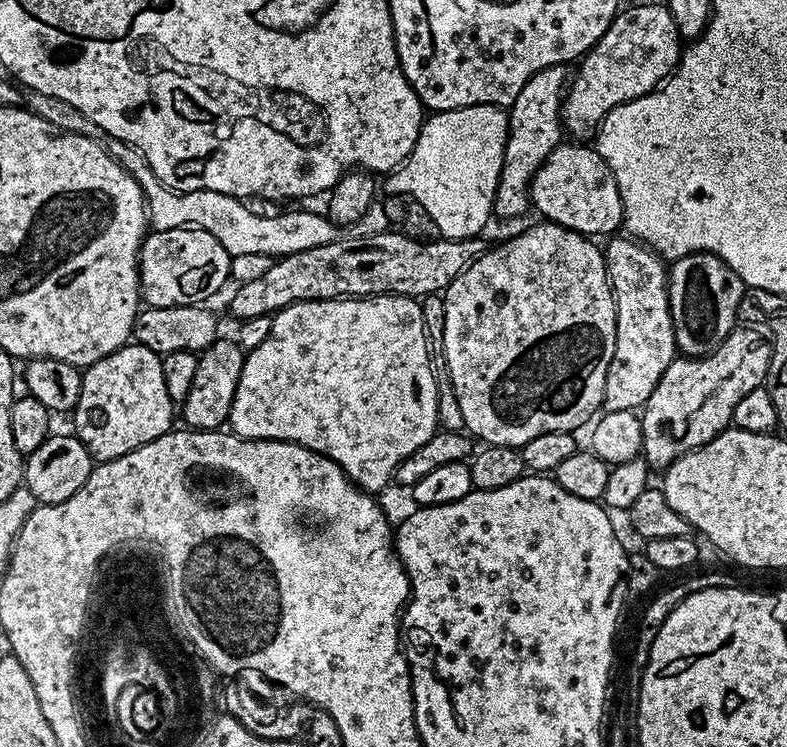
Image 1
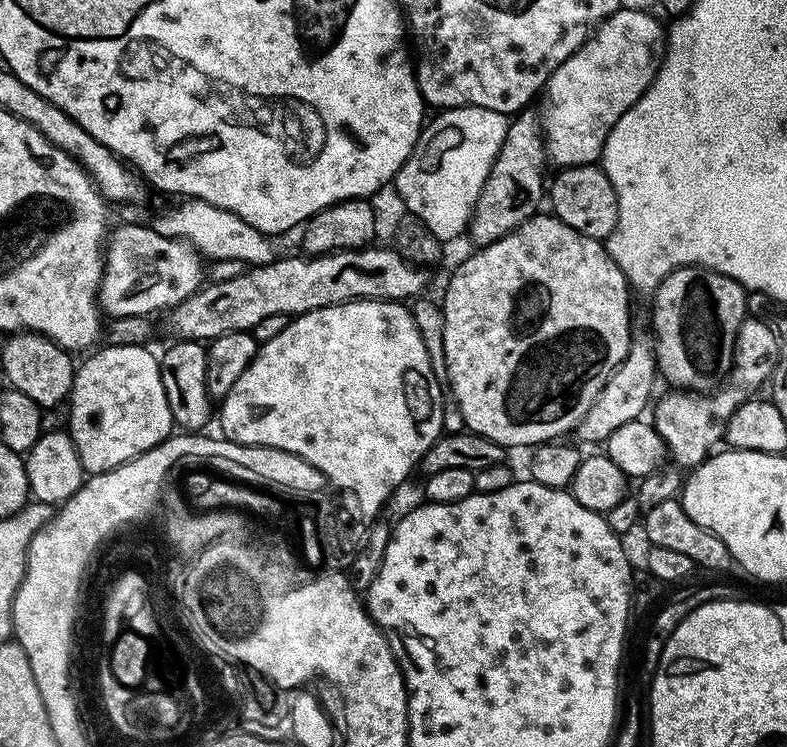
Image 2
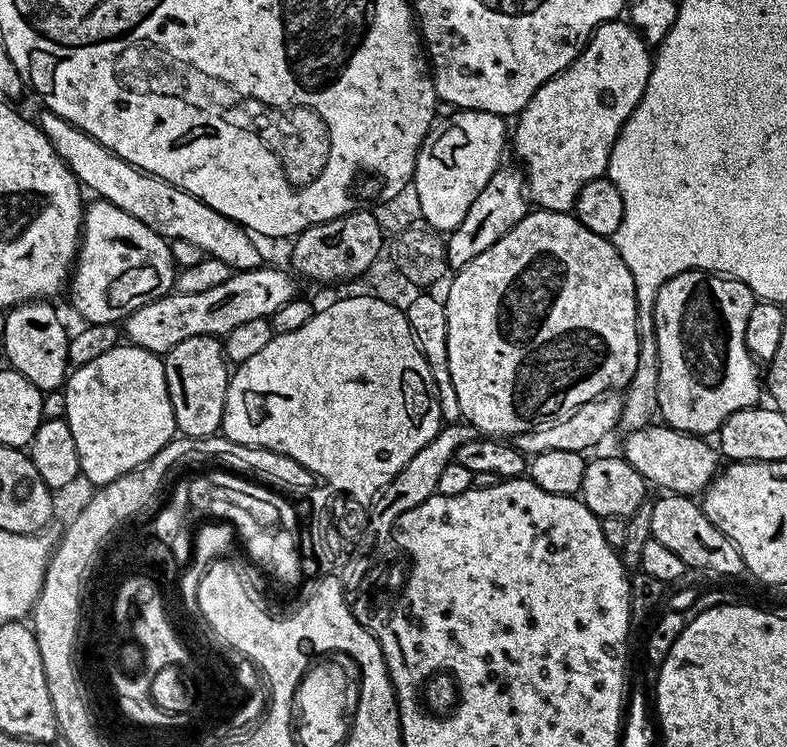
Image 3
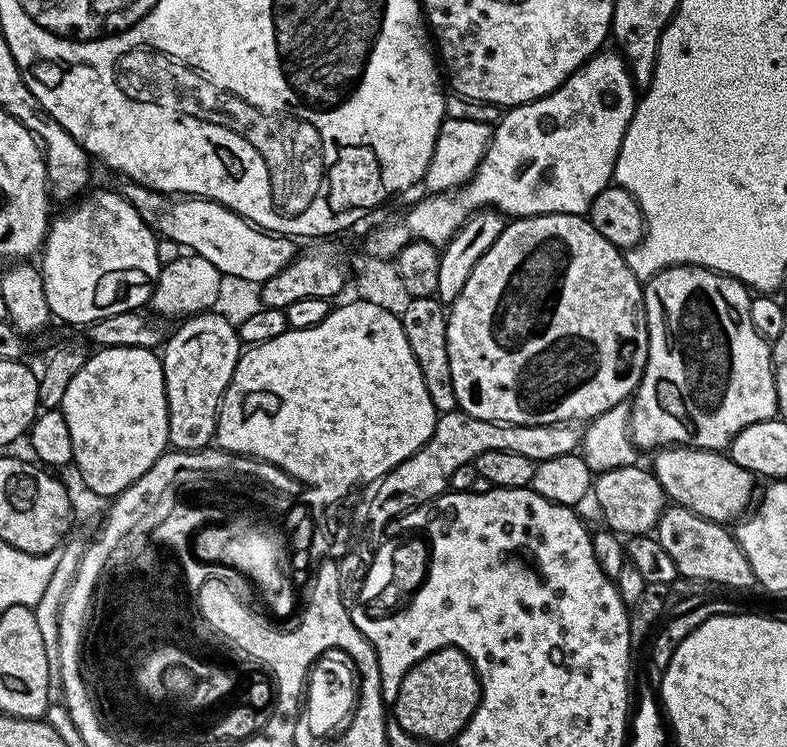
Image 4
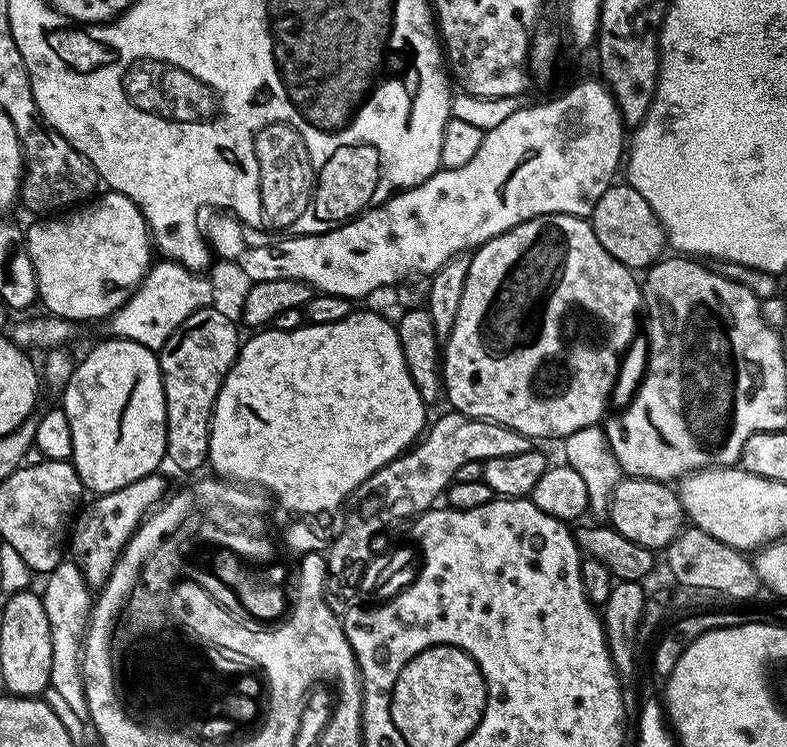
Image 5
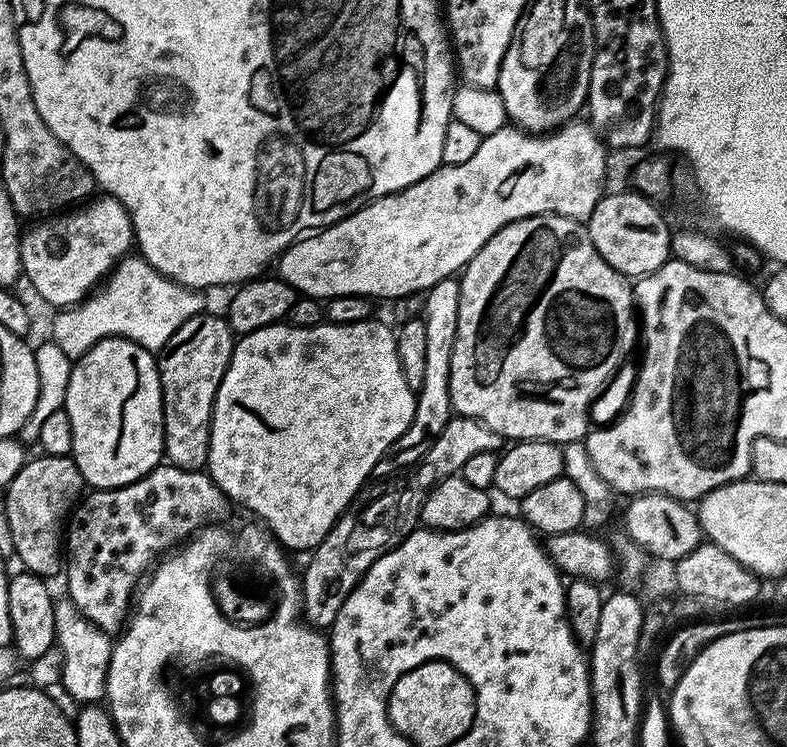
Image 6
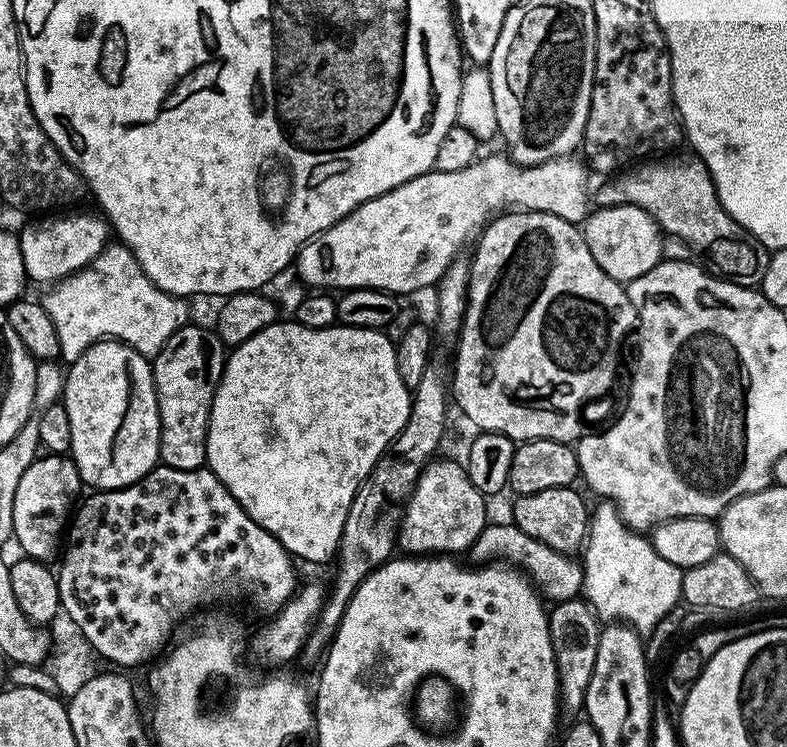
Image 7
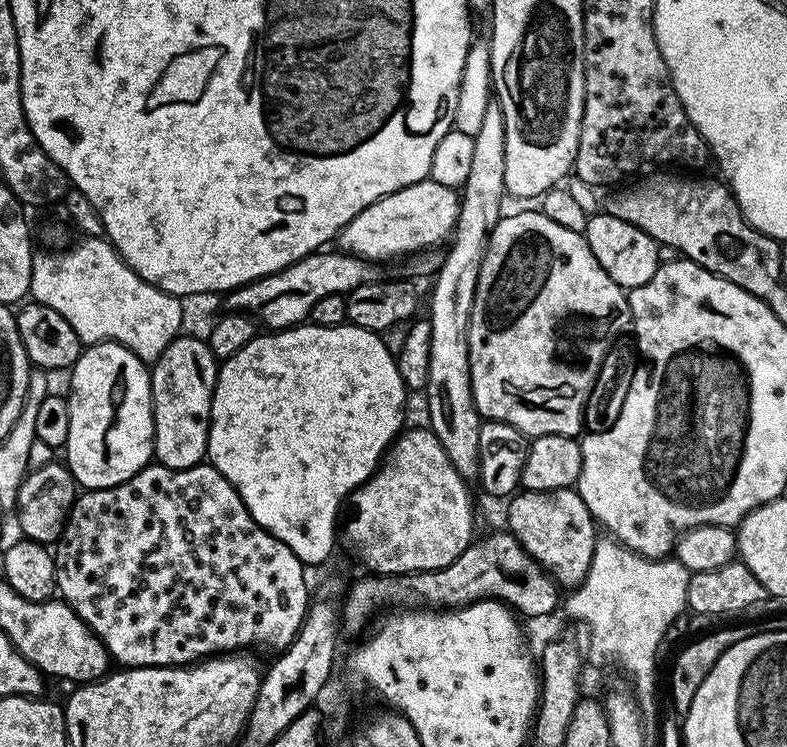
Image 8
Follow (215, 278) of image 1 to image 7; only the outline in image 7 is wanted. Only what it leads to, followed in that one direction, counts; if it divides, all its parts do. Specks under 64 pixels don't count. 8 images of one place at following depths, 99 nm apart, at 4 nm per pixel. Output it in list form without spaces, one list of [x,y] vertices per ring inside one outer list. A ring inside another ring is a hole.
[[[64,214],[62,218],[46,216],[35,219],[38,221],[28,223],[19,231],[23,265],[31,281],[52,284],[91,265],[93,258],[107,247],[110,238],[107,221],[94,214]]]

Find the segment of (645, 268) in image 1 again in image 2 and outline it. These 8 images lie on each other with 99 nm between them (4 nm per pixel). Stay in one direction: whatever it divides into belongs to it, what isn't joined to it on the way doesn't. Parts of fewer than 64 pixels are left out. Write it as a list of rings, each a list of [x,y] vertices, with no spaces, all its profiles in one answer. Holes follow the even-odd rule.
[[[640,338],[633,339],[626,358],[612,371],[612,377],[602,386],[598,398],[586,410],[586,414],[576,425],[575,435],[580,435],[584,440],[607,441],[611,432],[626,422],[634,422],[645,415],[644,407],[653,399],[652,387],[658,381],[658,365],[656,363],[656,350],[651,343],[648,344]]]

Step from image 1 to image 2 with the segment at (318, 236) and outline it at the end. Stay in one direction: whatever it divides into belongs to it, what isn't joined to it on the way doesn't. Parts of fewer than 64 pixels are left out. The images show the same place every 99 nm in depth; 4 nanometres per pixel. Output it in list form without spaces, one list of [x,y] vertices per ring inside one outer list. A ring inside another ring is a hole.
[[[196,197],[185,199],[177,204],[180,205],[150,220],[150,226],[158,234],[187,240],[205,259],[212,262],[222,259],[240,259],[247,262],[247,265],[255,266],[269,264],[276,258],[276,252],[269,241],[271,239],[236,213]]]

